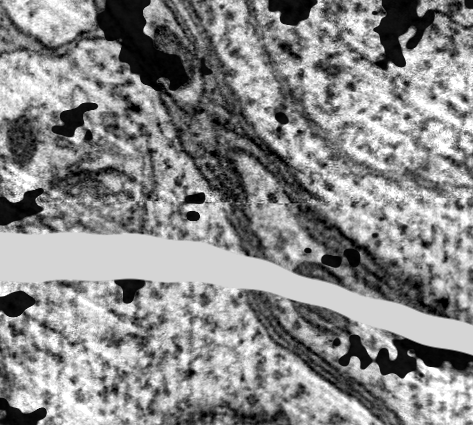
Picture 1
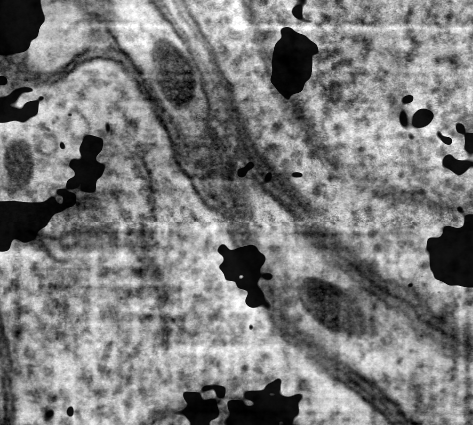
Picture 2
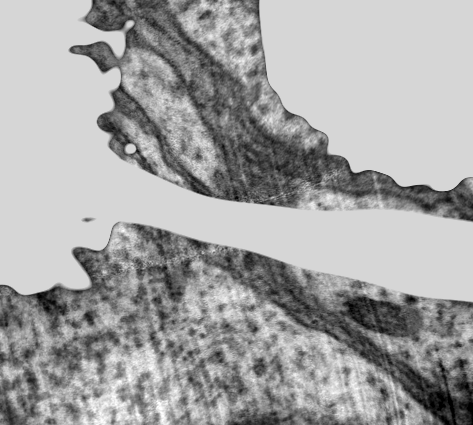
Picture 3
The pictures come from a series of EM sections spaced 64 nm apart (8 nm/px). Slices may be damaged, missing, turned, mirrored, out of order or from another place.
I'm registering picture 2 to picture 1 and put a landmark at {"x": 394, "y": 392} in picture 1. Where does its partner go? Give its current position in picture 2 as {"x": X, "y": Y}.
{"x": 395, "y": 384}

